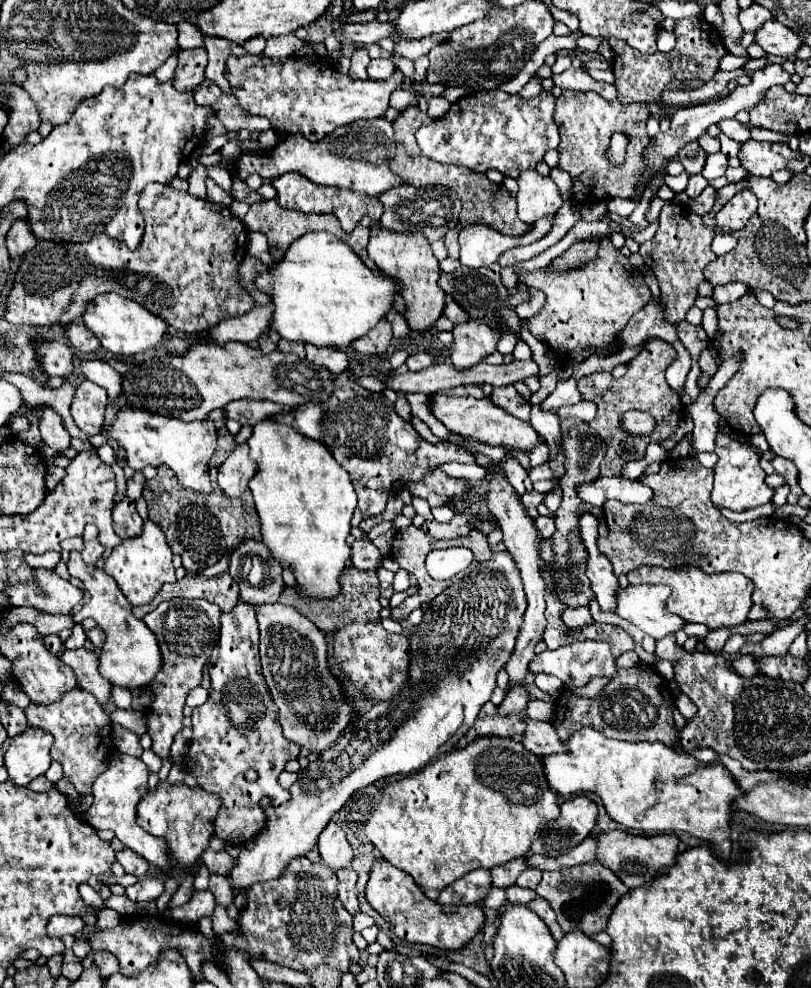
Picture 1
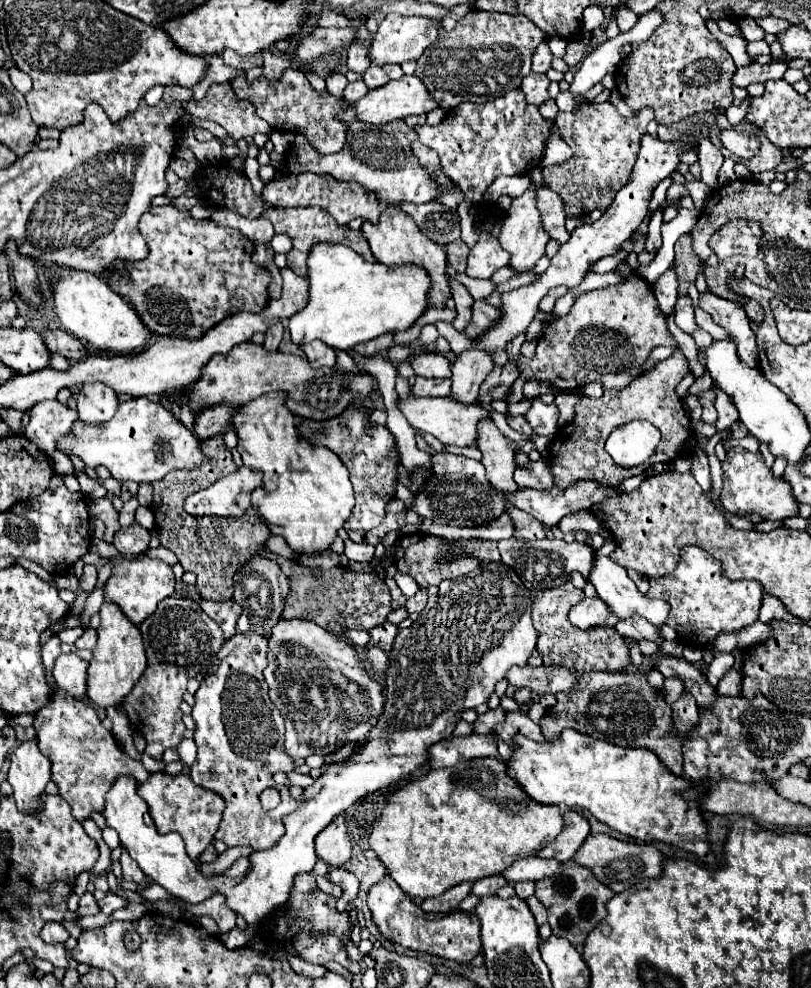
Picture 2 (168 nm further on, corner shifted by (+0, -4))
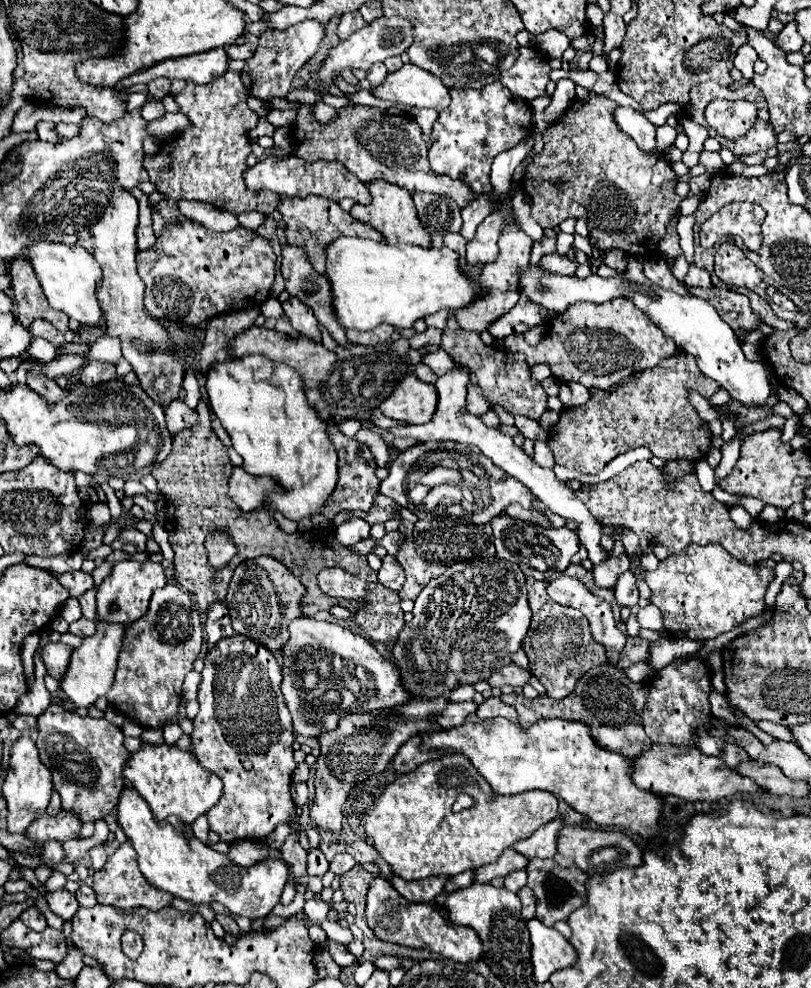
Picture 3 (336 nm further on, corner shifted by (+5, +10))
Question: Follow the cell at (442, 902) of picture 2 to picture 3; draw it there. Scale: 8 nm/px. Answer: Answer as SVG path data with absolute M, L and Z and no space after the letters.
M393 877L393 887L413 903L433 903L435 897L443 891L447 877L427 877L423 881L403 881L401 877Z

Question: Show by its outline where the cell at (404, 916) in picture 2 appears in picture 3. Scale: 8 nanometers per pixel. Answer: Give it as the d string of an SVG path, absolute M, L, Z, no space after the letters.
M375 877L367 891L367 909L365 909L367 925L381 941L399 943L415 949L429 949L433 953L441 953L459 963L469 963L481 957L481 941L475 929L465 925L453 925L443 911L443 907L435 903L411 903L397 893L397 889L383 877Z

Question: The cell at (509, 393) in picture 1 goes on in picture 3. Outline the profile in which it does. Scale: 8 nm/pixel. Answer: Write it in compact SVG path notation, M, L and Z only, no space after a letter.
M523 415L515 417L515 427L523 433L523 437L527 437L531 441L535 441L535 439L543 439L545 441L549 437L547 431L541 431L537 421L531 421L529 417L523 417Z

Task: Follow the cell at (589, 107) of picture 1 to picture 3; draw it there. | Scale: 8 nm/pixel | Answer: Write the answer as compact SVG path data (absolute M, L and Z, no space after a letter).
M591 93L585 100L573 101L559 120L543 133L543 143L545 147L539 153L543 169L533 169L531 161L523 179L523 191L531 199L531 213L541 227L555 227L567 217L585 217L591 229L591 243L599 251L619 247L641 259L659 255L659 237L663 237L683 199L673 191L677 175L673 173L669 161L663 163L661 153L643 153L635 141L619 129L613 121L611 99Z

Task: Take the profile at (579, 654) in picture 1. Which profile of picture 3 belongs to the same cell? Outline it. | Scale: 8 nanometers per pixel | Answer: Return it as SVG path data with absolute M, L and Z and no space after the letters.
M515 663L505 665L503 669L495 671L487 681L491 687L503 687L503 685L513 685L513 687L523 687L531 679L531 673L527 669L521 669Z

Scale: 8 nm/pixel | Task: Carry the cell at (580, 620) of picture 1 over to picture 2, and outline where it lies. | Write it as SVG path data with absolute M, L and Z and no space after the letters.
M586 597L582 603L574 605L570 609L570 623L574 627L584 627L584 629L590 629L590 627L596 627L596 625L608 625L608 627L614 627L618 623L616 615L612 615L612 611L608 611L608 607L604 607L604 601L600 597Z

